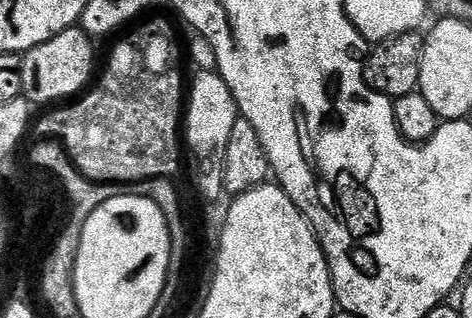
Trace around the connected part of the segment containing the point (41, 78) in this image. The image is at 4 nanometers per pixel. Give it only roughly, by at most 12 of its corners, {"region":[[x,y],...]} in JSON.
{"region":[[74,26],[21,56],[24,99],[65,102],[94,79]]}

